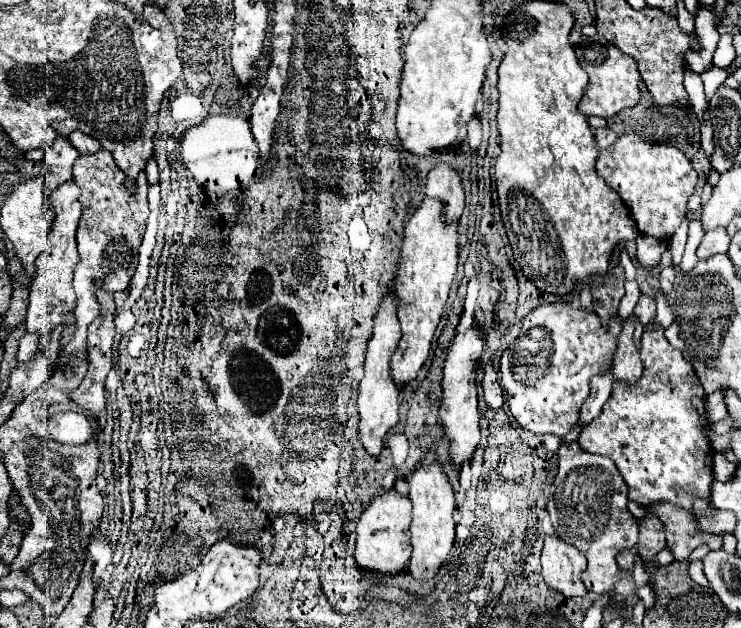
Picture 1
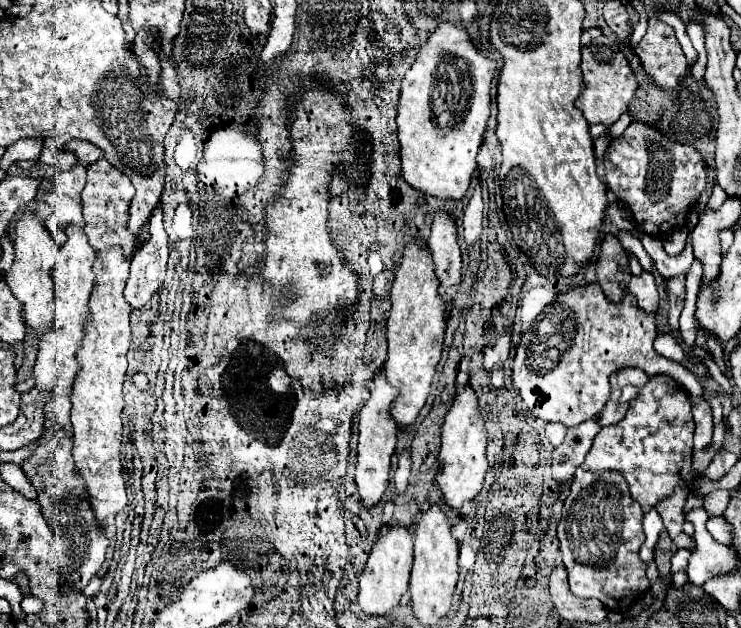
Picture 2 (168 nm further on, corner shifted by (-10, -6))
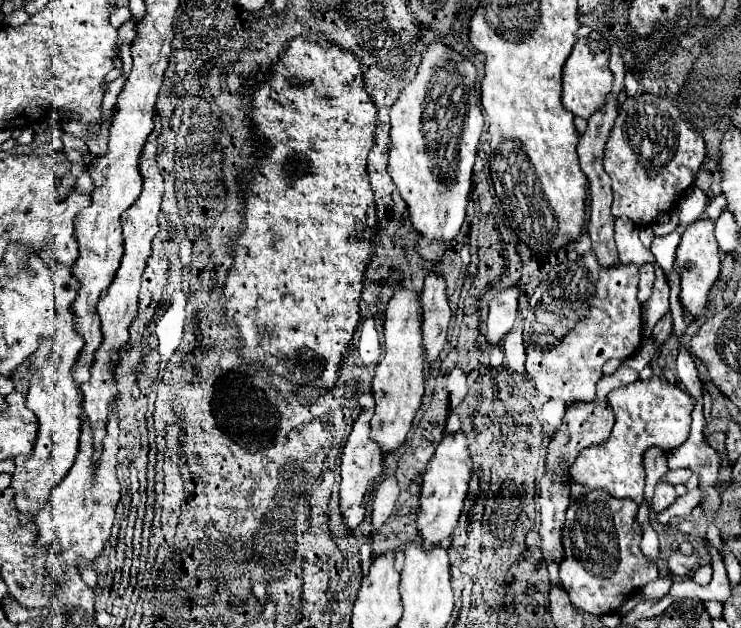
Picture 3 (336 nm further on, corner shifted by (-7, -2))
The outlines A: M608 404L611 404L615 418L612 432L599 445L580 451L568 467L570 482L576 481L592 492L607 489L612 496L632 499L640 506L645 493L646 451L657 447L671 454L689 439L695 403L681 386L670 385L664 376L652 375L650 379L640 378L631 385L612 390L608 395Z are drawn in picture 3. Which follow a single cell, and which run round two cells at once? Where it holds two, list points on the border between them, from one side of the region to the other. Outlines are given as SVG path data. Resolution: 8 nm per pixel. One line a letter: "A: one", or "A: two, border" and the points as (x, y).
A: one

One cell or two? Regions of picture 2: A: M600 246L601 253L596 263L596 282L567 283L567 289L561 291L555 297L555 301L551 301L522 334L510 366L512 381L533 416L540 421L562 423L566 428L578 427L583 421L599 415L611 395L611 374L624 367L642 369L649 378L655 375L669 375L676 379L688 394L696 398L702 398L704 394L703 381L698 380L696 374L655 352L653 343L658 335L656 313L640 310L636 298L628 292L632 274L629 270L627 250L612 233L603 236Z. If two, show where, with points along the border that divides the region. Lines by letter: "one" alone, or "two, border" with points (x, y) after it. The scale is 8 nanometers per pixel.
A: two, border (596, 281), (602, 288), (602, 291), (613, 301), (617, 301), (627, 291)

